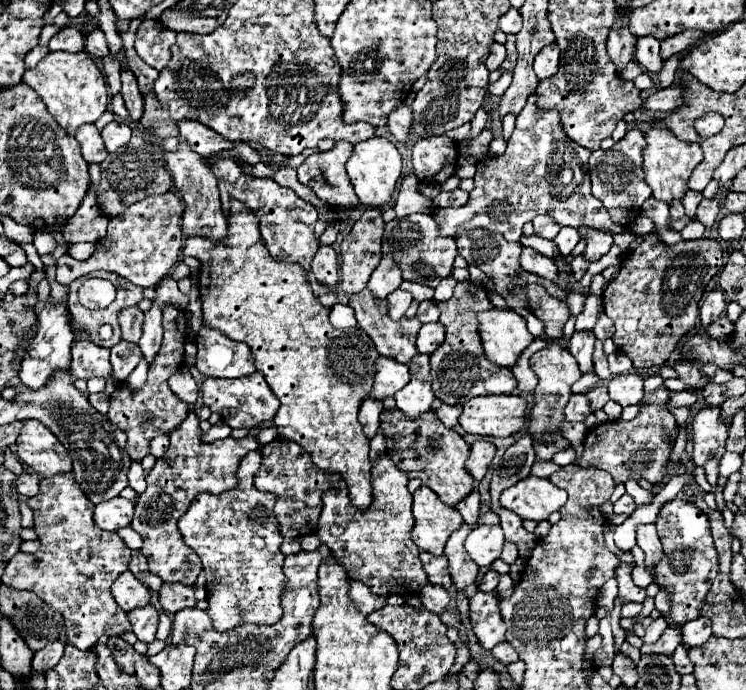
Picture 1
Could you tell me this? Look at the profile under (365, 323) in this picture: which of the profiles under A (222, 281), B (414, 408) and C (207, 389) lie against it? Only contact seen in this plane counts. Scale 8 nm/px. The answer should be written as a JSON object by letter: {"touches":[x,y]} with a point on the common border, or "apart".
{"A":{"touches":[369,338]},"B":{"touches":[412,357]},"C":"apart"}

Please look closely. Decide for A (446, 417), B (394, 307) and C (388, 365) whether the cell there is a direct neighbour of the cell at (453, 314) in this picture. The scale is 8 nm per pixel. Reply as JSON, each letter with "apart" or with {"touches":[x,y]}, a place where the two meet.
{"A":{"touches":[450,404]},"B":"apart","C":"apart"}

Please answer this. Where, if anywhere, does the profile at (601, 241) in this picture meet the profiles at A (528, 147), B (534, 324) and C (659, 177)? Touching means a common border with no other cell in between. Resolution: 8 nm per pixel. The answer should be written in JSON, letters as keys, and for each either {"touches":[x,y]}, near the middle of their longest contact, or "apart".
{"A":{"touches":[596,230]},"B":"apart","C":"apart"}

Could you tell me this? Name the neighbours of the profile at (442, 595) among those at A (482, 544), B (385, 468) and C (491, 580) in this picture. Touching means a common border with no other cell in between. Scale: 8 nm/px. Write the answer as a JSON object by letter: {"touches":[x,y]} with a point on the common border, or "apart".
{"A":"apart","B":{"touches":[421,587]},"C":"apart"}

